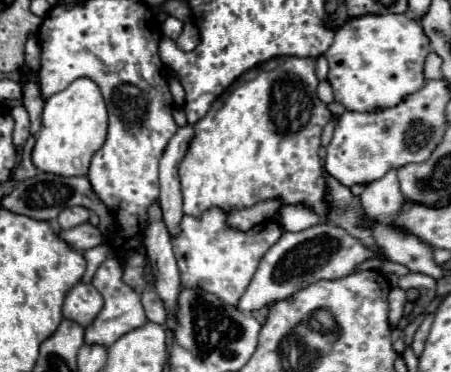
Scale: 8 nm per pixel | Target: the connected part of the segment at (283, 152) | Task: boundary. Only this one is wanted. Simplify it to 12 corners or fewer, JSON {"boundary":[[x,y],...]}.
{"boundary":[[315,58],[227,90],[179,164],[183,212],[327,216]]}

